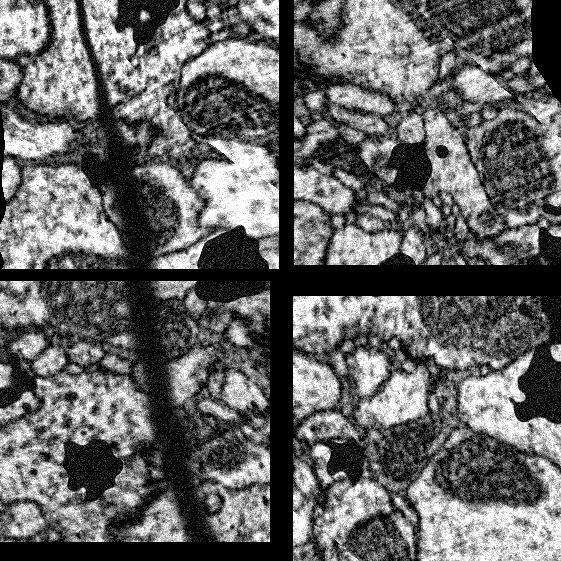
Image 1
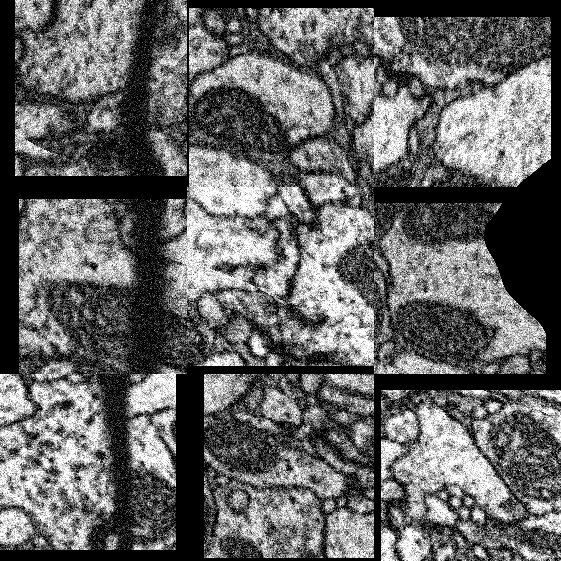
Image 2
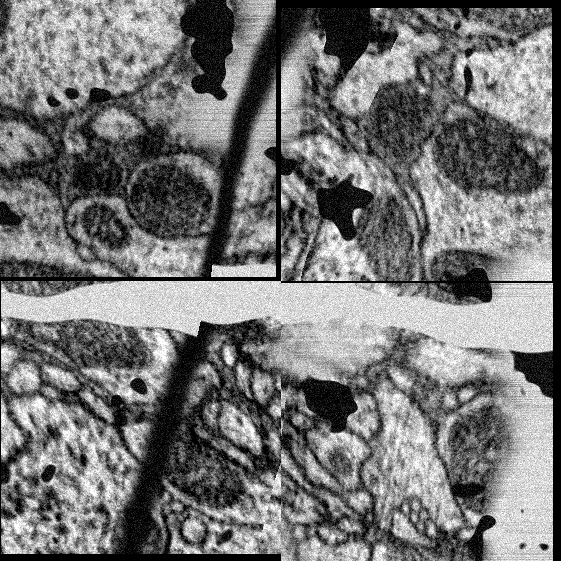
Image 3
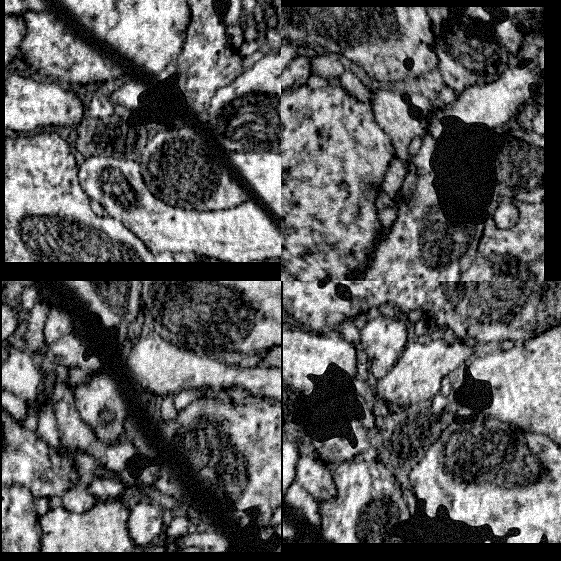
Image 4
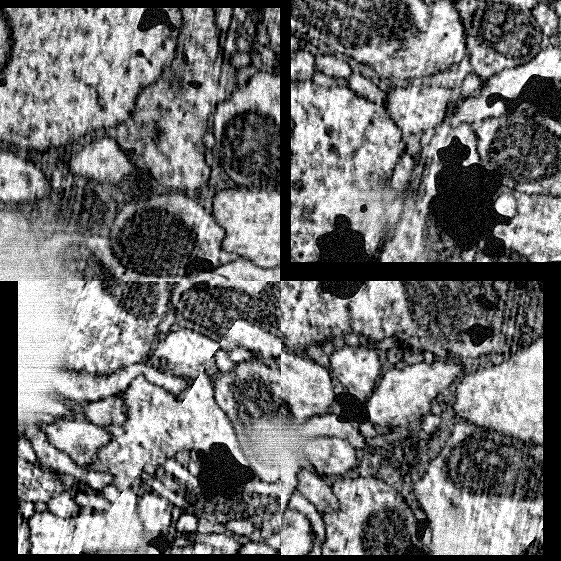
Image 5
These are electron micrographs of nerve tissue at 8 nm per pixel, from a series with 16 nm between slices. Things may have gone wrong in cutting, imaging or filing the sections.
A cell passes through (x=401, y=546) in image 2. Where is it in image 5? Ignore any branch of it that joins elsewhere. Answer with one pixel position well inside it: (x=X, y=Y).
(x=155, y=511)

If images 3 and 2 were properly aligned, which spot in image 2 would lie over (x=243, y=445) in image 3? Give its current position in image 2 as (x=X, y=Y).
(x=284, y=421)

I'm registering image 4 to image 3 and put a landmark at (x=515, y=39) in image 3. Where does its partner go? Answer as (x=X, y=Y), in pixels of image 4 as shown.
(x=527, y=340)

